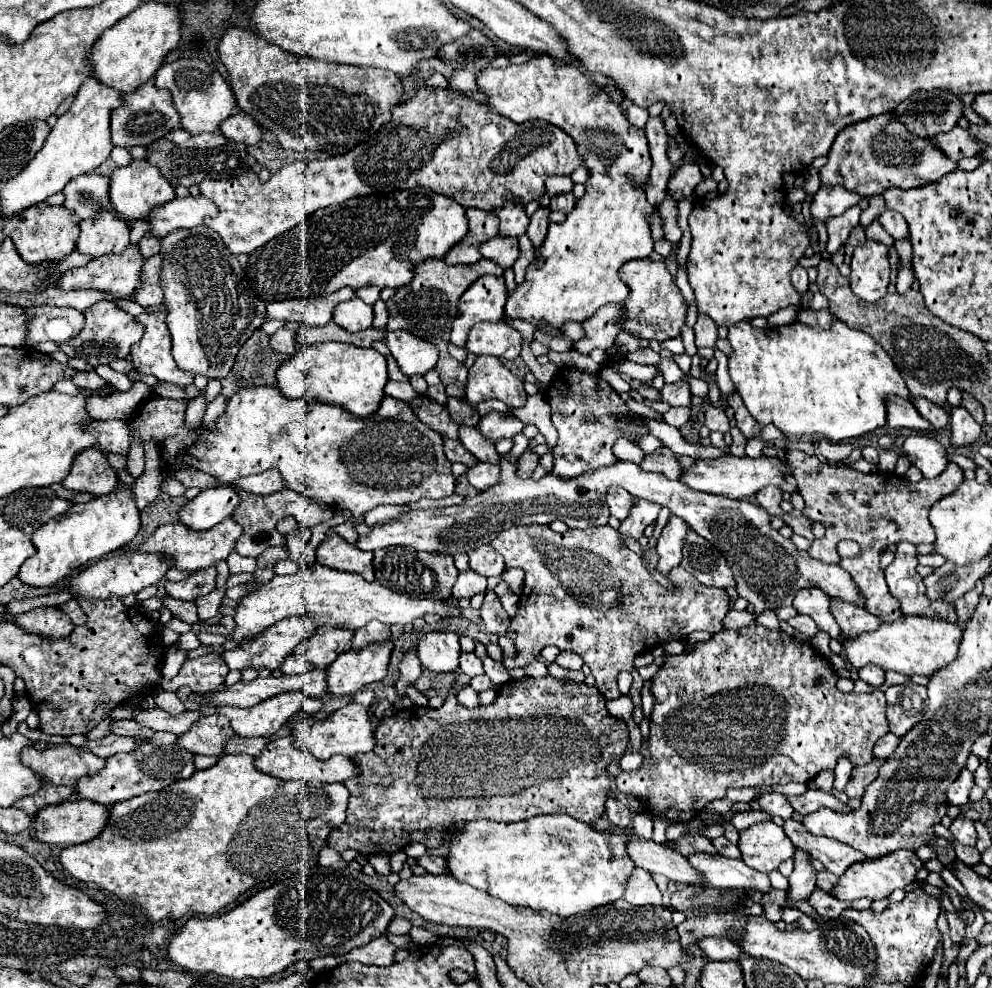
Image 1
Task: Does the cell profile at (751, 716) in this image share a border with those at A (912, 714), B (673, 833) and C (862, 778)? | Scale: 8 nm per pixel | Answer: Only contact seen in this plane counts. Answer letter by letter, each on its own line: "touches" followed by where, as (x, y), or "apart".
A: touches (885, 711)
B: touches (682, 822)
C: touches (864, 763)

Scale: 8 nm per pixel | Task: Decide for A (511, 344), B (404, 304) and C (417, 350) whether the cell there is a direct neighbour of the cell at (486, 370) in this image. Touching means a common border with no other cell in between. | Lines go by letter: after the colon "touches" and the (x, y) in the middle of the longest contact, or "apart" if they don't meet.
A: touches (492, 356)
B: touches (467, 377)
C: apart

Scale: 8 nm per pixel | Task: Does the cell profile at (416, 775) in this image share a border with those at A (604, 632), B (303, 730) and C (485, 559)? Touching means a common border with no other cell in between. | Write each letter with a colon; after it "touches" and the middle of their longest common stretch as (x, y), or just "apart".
A: touches (600, 693)
B: touches (374, 742)
C: apart

